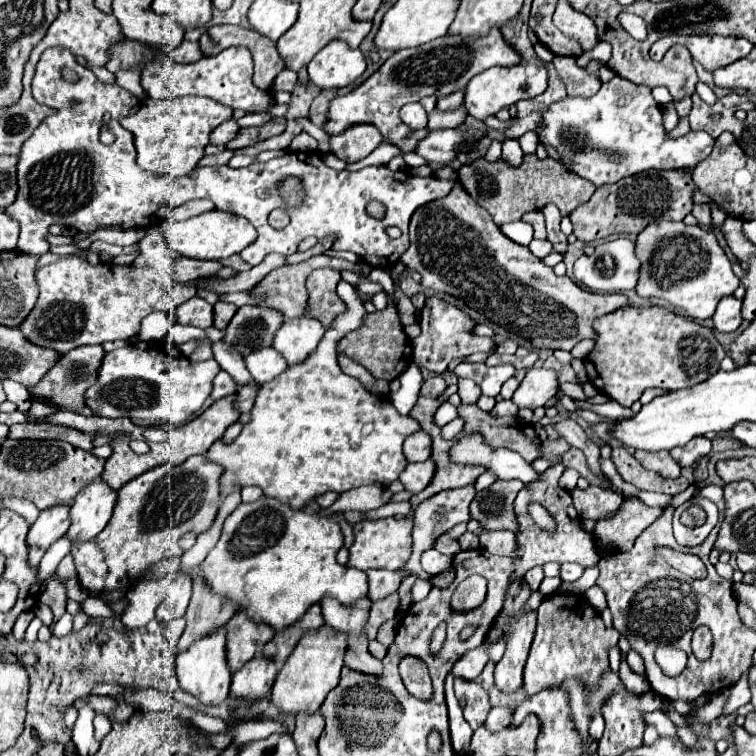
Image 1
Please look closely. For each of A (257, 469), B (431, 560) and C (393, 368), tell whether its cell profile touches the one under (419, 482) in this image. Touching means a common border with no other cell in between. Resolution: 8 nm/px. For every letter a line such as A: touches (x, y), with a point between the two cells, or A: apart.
A: touches (402, 470)
B: apart
C: apart

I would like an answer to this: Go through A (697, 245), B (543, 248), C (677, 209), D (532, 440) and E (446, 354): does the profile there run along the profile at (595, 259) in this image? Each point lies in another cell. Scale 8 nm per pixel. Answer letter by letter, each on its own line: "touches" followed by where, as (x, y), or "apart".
A: touches (639, 260)
B: apart
C: touches (627, 235)
D: apart
E: apart

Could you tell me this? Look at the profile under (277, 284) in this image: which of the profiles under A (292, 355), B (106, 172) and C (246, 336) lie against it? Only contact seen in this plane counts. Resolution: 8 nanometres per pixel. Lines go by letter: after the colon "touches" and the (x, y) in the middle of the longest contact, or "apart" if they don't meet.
A: touches (295, 317)
B: touches (366, 263)
C: touches (273, 308)

